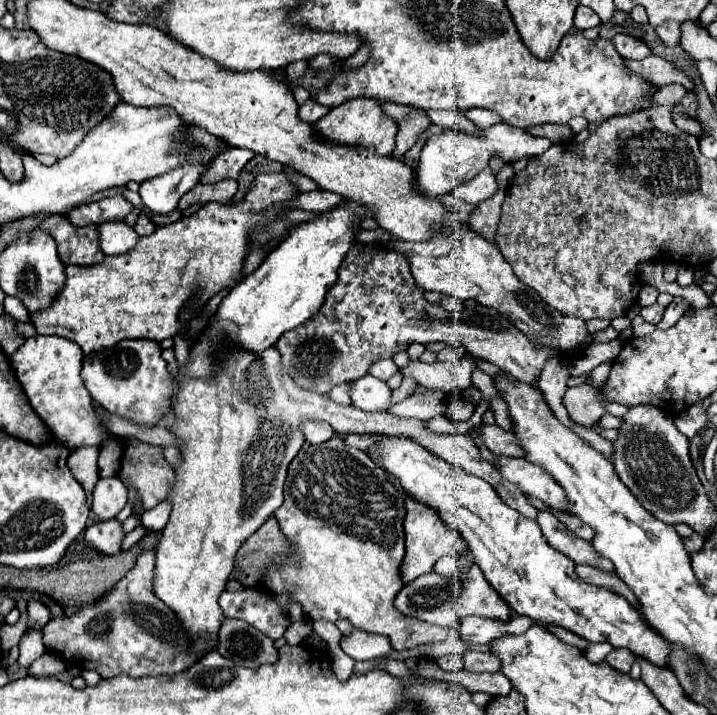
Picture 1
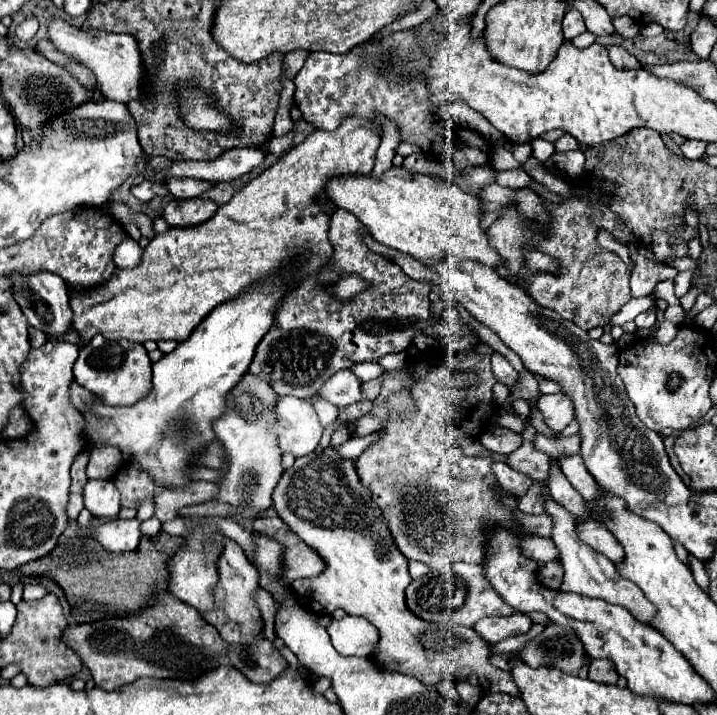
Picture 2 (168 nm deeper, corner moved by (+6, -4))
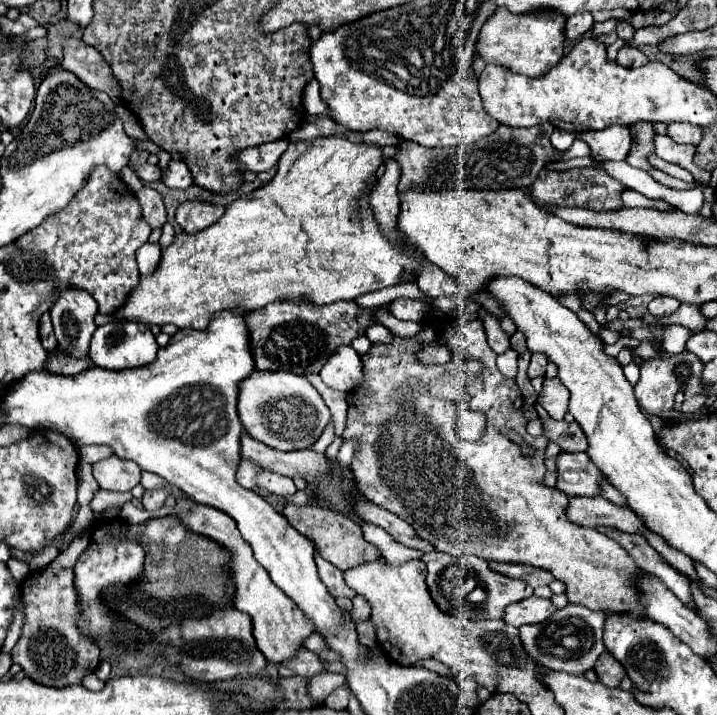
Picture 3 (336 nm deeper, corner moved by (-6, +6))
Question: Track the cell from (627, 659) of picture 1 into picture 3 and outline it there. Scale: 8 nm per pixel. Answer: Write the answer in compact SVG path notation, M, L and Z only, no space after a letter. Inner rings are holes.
M608 651L600 655L600 659L594 665L594 671L598 675L598 681L604 683L606 687L618 687L618 683L626 675L624 673L624 667Z

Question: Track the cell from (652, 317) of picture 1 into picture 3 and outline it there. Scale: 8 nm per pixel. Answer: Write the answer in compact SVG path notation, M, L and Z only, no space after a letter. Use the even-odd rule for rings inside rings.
M656 297L648 303L648 311L654 317L668 317L672 313L676 313L680 307L680 303L676 303L674 297Z

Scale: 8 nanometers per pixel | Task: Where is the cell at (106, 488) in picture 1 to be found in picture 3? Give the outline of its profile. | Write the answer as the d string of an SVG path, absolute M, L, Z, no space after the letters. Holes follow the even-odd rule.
M116 455L94 463L92 473L100 489L106 491L130 491L134 485L140 483L140 467Z

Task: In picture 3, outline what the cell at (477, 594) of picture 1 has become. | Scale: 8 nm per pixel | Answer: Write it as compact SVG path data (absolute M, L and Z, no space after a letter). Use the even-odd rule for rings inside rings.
M432 551L432 553L424 553L422 561L428 567L426 585L434 603L444 613L450 613L456 617L466 617L472 621L502 619L504 609L510 603L522 601L534 593L534 589L524 581L516 581L500 573L492 573L492 569L488 569L486 561L480 557L468 557L468 555L452 557L448 553ZM464 593L466 593L466 607L464 607Z

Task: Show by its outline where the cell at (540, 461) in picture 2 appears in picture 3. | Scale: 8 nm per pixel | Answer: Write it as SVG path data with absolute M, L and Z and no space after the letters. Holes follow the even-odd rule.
M588 453L558 455L558 483L556 487L570 497L600 497L600 481L604 473L594 465Z

